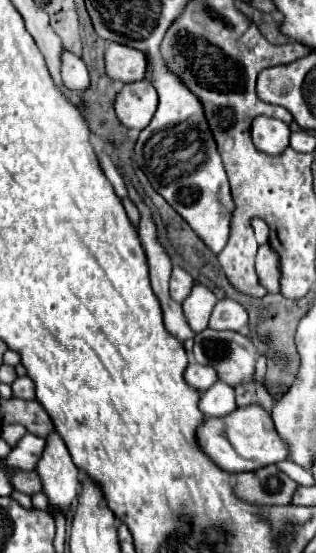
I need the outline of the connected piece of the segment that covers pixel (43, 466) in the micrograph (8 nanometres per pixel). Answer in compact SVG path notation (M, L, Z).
M52 431L50 437L46 437L46 447L36 471L42 479L42 487L48 495L50 507L66 513L80 489L80 481L78 467L72 463L66 443L56 431Z

